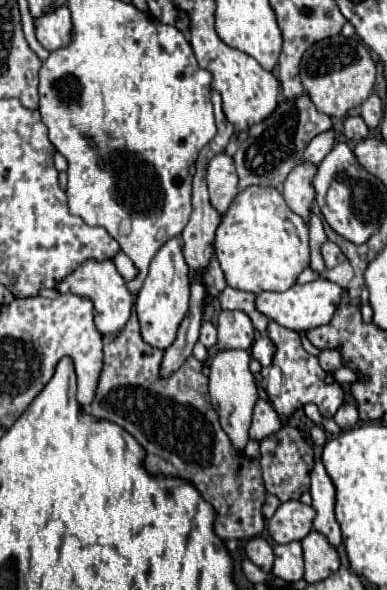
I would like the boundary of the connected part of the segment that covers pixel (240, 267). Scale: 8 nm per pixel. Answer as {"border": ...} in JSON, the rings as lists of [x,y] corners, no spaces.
{"border":[[[246,187],[236,195],[228,213],[222,217],[222,223],[216,229],[216,255],[218,263],[226,275],[230,287],[250,293],[262,291],[286,291],[296,283],[296,277],[310,265],[310,251],[308,251],[308,227],[306,223],[288,209],[284,197],[274,187]]]}

